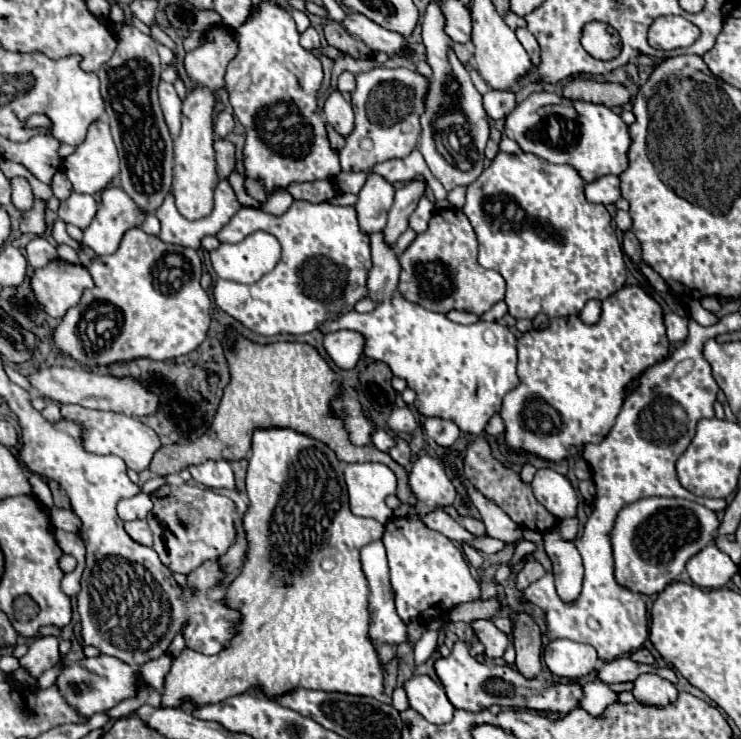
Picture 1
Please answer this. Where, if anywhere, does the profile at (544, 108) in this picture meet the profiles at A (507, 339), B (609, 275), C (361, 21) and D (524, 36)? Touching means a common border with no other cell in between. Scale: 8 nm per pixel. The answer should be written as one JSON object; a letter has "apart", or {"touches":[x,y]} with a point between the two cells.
{"A":"apart","B":{"touches":[556,163]},"C":"apart","D":"apart"}

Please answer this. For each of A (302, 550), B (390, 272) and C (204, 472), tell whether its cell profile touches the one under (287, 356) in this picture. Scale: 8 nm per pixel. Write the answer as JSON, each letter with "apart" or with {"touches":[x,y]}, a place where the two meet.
{"A":{"touches":[299,433]},"B":"apart","C":{"touches":[210,459]}}

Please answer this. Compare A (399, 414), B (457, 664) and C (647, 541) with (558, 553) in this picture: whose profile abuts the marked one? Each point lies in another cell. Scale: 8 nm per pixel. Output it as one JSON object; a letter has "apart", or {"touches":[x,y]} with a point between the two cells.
{"A":"apart","B":"apart","C":"apart"}

